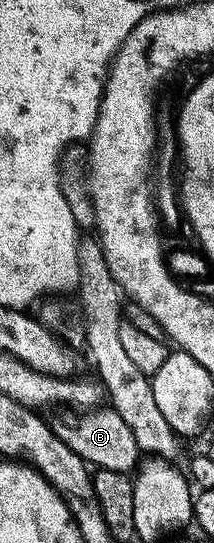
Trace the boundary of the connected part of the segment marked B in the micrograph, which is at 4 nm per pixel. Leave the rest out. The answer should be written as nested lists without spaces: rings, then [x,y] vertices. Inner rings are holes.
[[[93,408],[88,412],[79,413],[72,409],[66,409],[59,415],[61,417],[51,418],[50,424],[53,432],[64,445],[68,445],[88,465],[99,470],[106,468],[112,469],[114,472],[128,473],[139,464],[142,455],[141,447],[136,441],[132,429],[129,429],[114,408]]]

